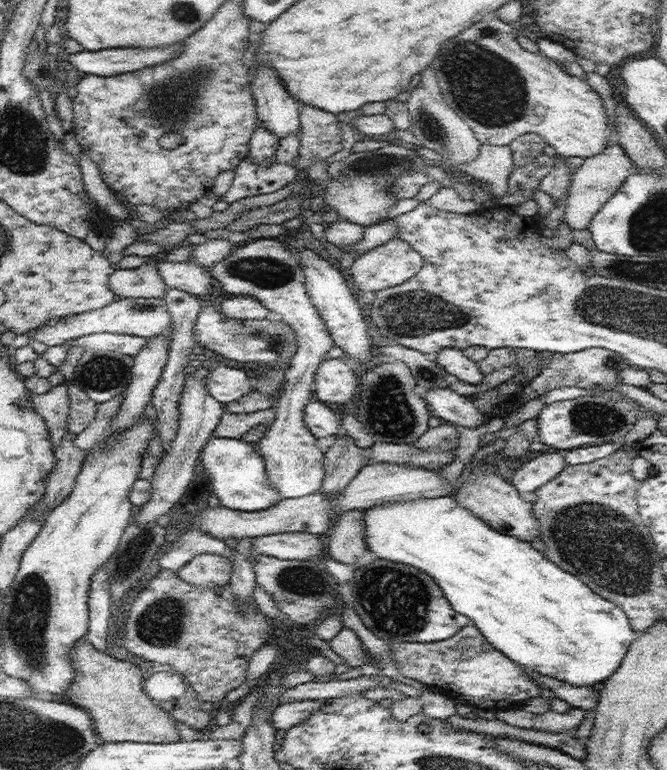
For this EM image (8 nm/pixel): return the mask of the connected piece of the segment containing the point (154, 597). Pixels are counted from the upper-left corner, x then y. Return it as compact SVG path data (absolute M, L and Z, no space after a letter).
M162 568L151 581L147 588L140 591L126 614L126 628L122 631L124 648L154 664L174 666L197 692L201 702L222 700L227 692L242 685L251 656L266 645L268 635L272 633L266 616L260 612L254 598L249 602L238 601L230 584L211 589L196 587L169 568Z

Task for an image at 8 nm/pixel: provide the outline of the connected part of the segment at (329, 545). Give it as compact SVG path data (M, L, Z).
M352 509L342 513L325 543L325 554L342 564L362 563L368 558L364 540L363 510Z

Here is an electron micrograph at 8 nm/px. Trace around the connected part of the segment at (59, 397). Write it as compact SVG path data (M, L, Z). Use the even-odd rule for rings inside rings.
M63 382L41 395L29 391L35 411L44 418L48 427L54 451L68 431L67 426L71 407L68 387L66 382Z

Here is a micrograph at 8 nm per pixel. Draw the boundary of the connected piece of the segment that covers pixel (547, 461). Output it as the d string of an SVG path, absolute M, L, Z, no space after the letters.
M563 453L543 454L524 464L512 477L514 488L519 494L535 492L567 466Z

